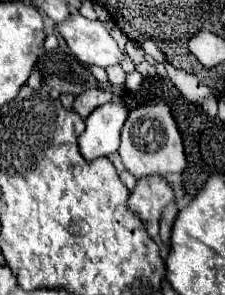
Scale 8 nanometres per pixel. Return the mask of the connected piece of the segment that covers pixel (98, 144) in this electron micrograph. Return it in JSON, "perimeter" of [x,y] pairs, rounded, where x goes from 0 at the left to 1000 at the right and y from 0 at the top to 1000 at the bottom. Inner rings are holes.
{"perimeter":[[[507,325],[480,353],[436,359],[382,400],[382,441],[347,468],[347,495],[391,549],[444,529],[489,529],[524,508],[533,441],[560,414],[560,393],[569,366],[524,325]]]}

